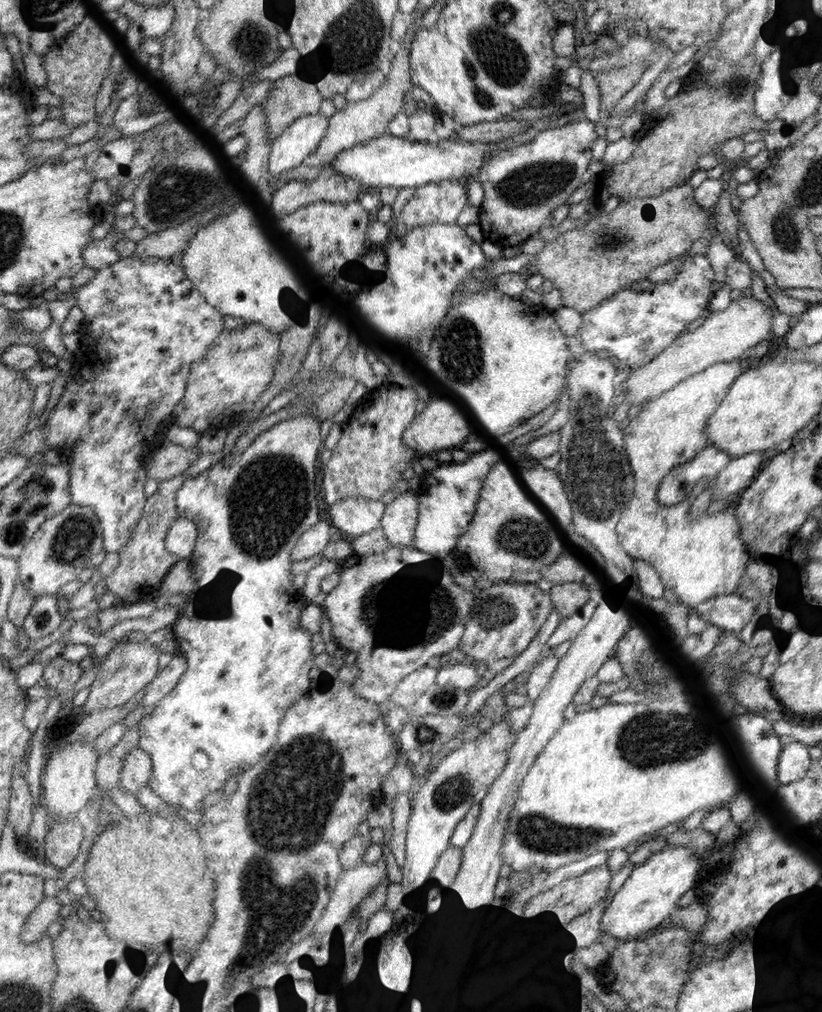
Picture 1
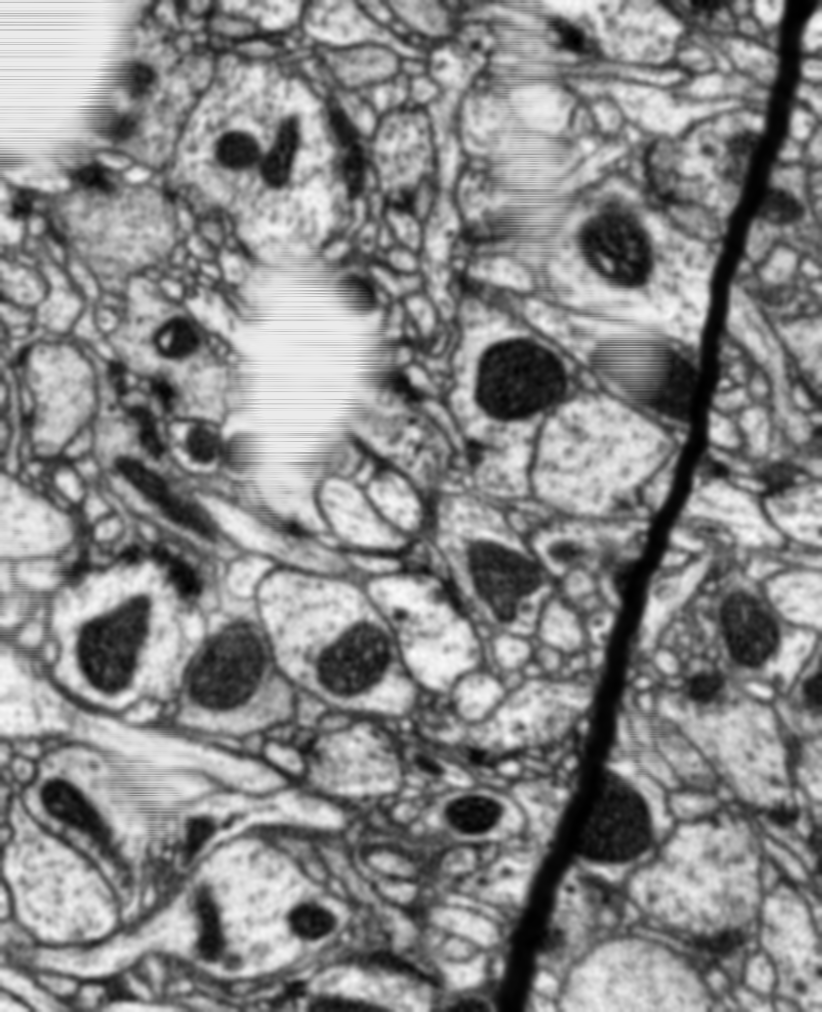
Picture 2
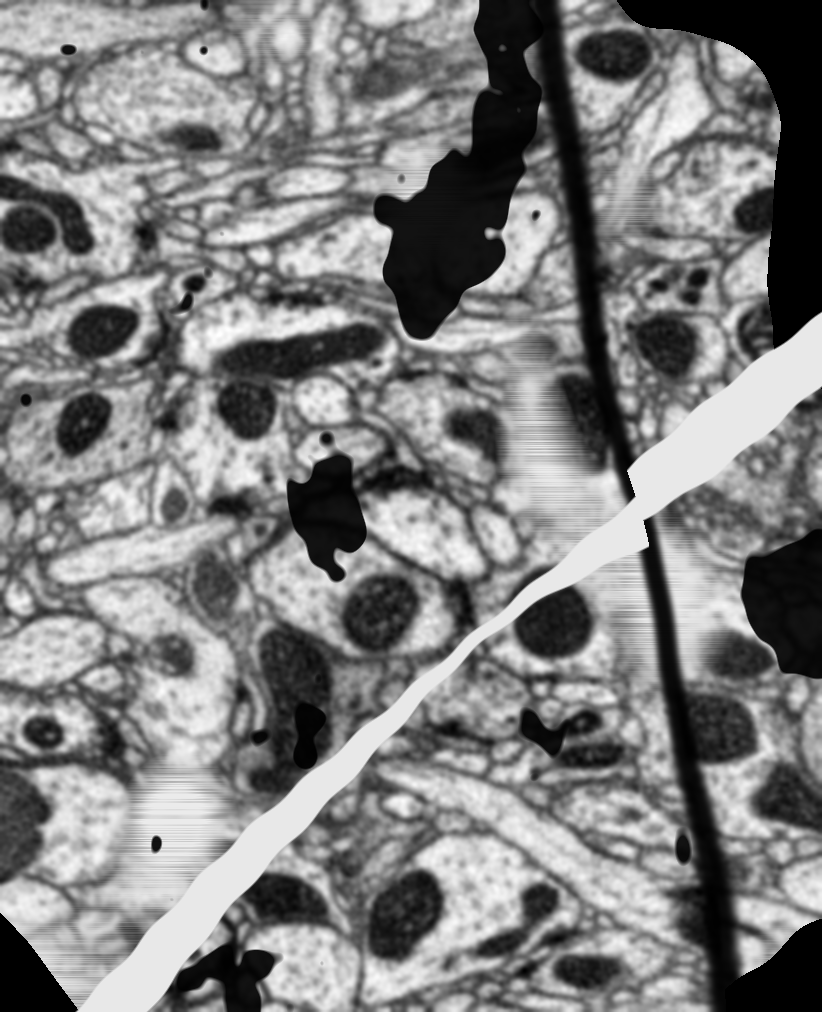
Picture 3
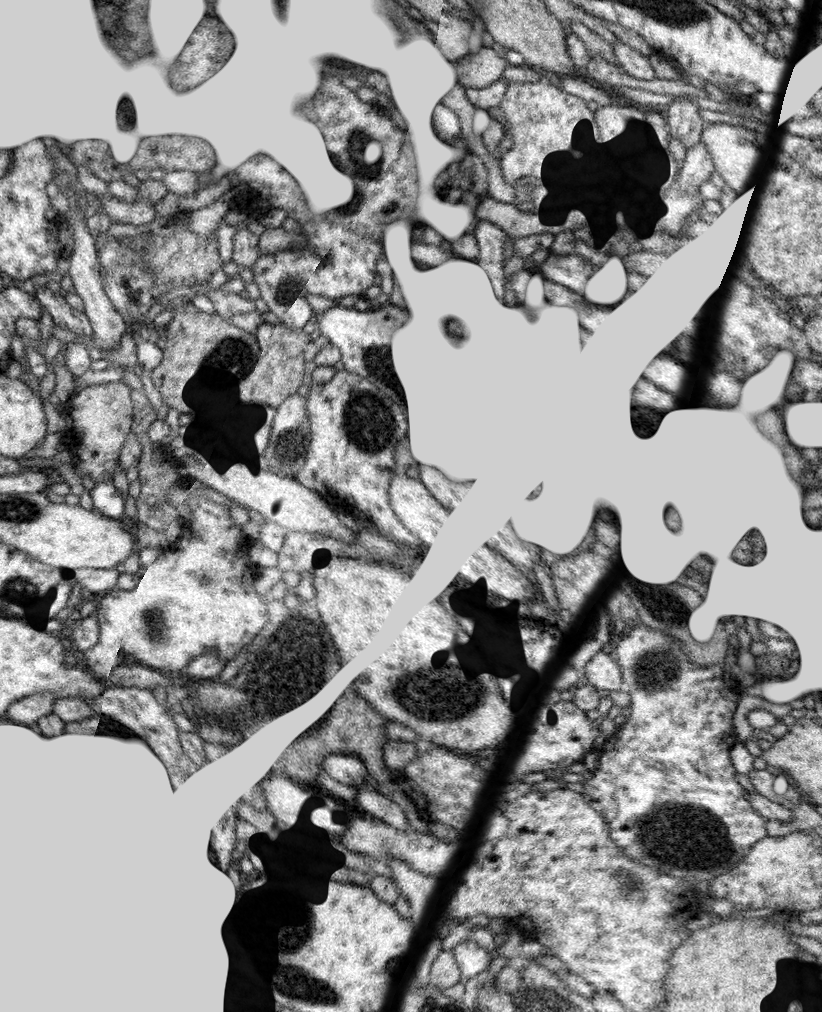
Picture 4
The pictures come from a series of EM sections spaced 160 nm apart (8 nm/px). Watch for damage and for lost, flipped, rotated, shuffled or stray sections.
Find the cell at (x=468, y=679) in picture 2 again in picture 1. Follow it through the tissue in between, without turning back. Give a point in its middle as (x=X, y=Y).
(x=399, y=518)

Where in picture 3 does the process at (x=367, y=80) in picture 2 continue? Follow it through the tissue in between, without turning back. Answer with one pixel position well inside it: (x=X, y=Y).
(x=48, y=80)

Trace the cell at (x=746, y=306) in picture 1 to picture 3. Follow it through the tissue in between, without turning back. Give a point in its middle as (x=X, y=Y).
(x=143, y=549)

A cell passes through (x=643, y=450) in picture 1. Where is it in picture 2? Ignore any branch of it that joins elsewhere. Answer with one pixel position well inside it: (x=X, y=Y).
(x=130, y=637)

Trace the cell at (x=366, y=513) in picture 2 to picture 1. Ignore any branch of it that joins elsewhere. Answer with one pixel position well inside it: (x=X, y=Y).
(x=446, y=424)

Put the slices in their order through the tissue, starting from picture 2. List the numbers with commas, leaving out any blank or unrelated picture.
2, 4, 3, 1

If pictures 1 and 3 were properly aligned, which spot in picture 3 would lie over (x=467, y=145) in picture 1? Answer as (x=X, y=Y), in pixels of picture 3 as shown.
(x=135, y=263)

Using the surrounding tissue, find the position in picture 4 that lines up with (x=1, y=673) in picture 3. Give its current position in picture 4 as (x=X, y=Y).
(x=43, y=533)

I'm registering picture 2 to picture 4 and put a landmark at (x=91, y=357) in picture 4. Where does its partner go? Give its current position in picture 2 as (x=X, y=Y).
(x=45, y=314)

